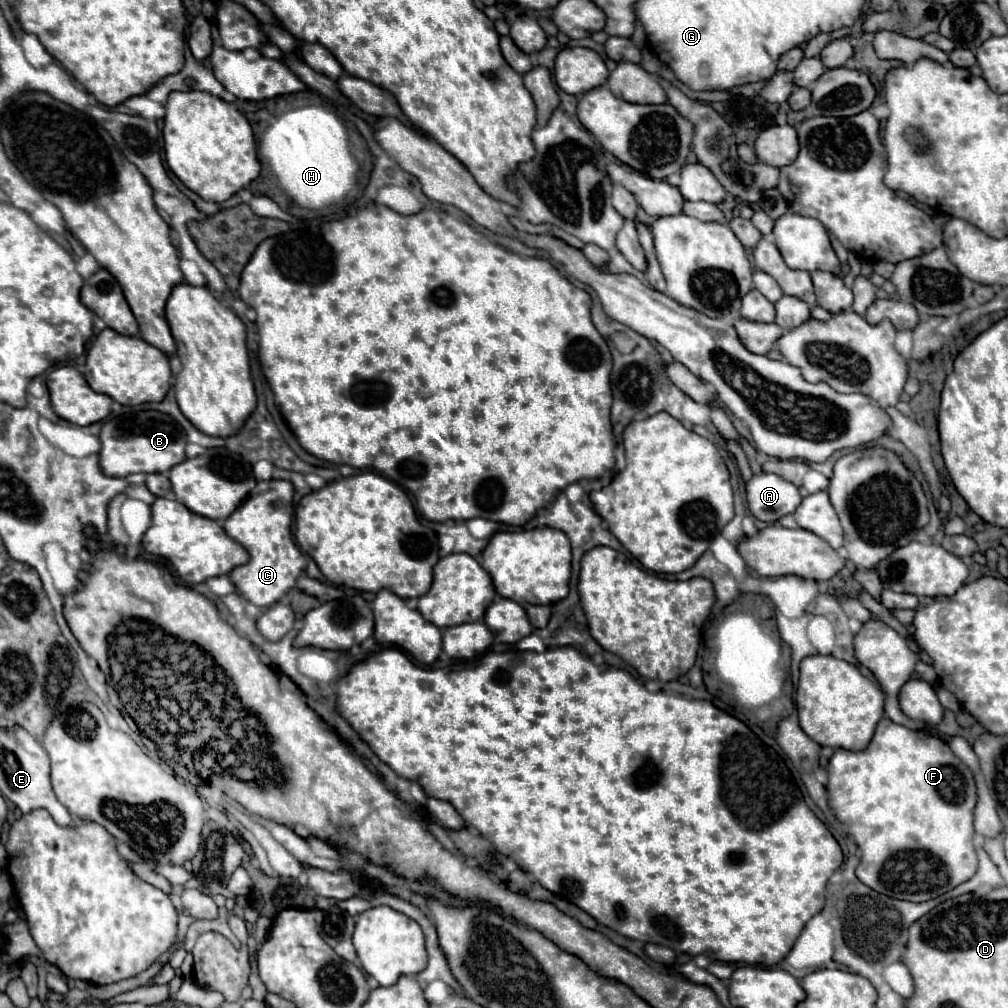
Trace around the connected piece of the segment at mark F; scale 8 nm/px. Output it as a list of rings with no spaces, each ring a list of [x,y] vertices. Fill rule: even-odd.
[[[888,717],[880,719],[870,745],[862,751],[836,749],[828,763],[828,805],[836,819],[848,827],[862,851],[856,877],[894,899],[930,901],[960,883],[968,881],[978,869],[978,857],[972,843],[976,781],[972,771],[952,753],[948,743],[928,731],[902,727]]]

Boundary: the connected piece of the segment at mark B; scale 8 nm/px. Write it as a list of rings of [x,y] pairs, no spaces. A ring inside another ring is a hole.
[[[132,411],[120,417],[104,421],[100,429],[100,469],[110,477],[126,477],[130,473],[164,473],[172,465],[178,465],[186,459],[186,433],[180,425],[158,411]]]

